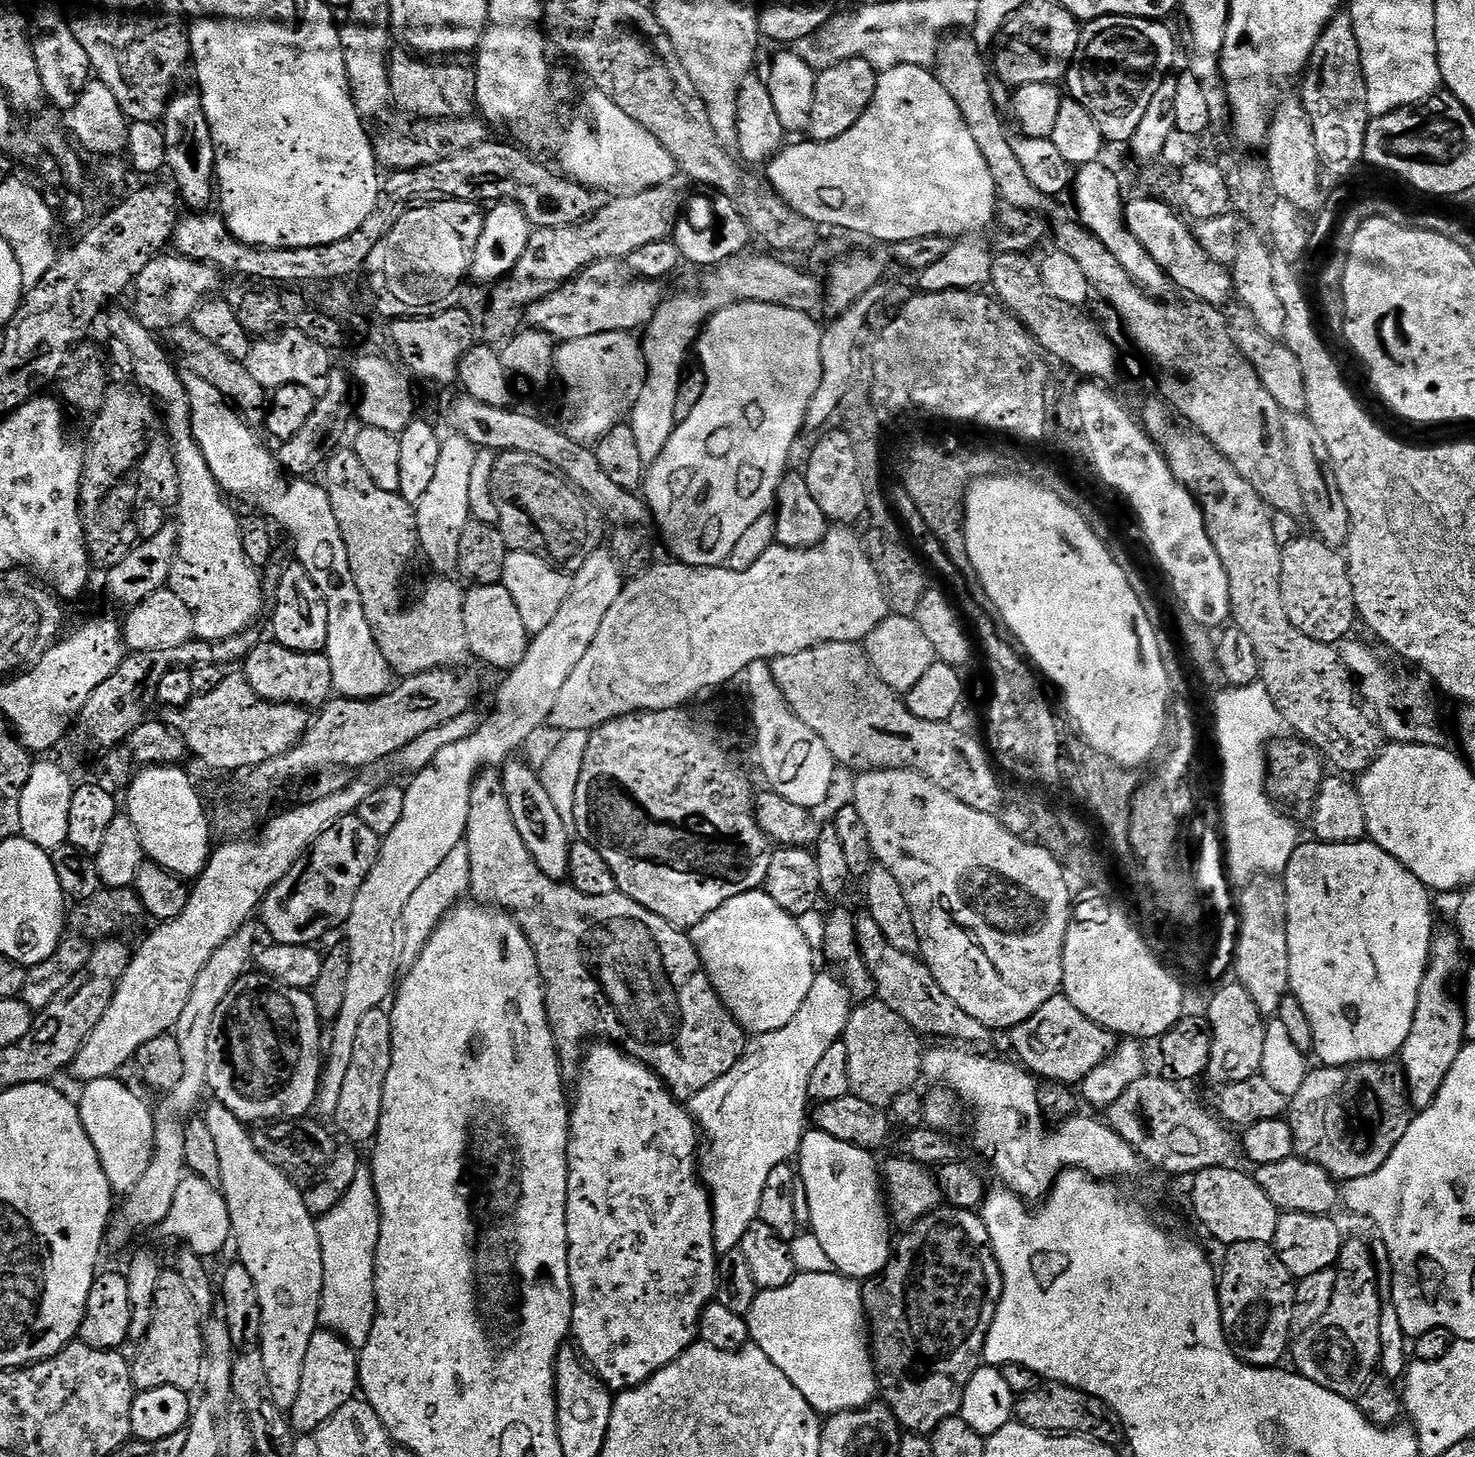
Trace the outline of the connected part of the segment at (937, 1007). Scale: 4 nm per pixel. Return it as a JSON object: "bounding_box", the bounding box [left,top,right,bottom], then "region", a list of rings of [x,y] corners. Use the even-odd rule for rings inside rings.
{"bounding_box":[856,914,990,1046],"region":[[[866,914],[856,916],[856,938],[860,947],[860,959],[868,967],[870,974],[874,978],[874,986],[878,993],[878,998],[898,1018],[906,1018],[906,1022],[921,1037],[937,1036],[940,1042],[959,1042],[964,1046],[976,1046],[972,1044],[984,1044],[990,1036],[990,1030],[982,1022],[970,1018],[956,1008],[950,998],[938,986],[934,974],[924,965],[923,959],[917,958],[908,952],[894,950],[890,942],[882,935],[882,930],[878,930],[878,922]]]}

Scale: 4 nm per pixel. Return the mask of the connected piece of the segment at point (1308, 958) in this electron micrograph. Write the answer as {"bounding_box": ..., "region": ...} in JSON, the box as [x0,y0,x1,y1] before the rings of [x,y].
{"bounding_box":[1282,838,1432,1068],"region":[[[1365,838],[1355,844],[1312,844],[1297,843],[1288,868],[1282,874],[1286,894],[1286,942],[1290,950],[1290,992],[1302,1002],[1306,1018],[1310,1018],[1310,1030],[1314,1034],[1314,1056],[1321,1065],[1329,1068],[1345,1068],[1348,1064],[1370,1064],[1388,1062],[1399,1057],[1404,1048],[1406,1034],[1414,1026],[1414,1010],[1418,1006],[1418,986],[1422,986],[1424,971],[1428,969],[1428,955],[1432,949],[1432,900],[1425,888],[1406,866],[1402,866],[1386,850]]]}

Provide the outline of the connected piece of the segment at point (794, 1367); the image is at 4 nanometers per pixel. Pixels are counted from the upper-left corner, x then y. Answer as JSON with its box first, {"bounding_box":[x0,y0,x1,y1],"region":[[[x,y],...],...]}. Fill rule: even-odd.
{"bounding_box":[746,1271,878,1414],"region":[[[837,1271],[831,1272],[830,1274],[799,1273],[789,1284],[782,1286],[778,1290],[757,1291],[756,1297],[754,1298],[754,1306],[750,1306],[746,1319],[748,1321],[748,1335],[751,1343],[760,1348],[762,1354],[766,1354],[766,1358],[770,1358],[770,1362],[774,1362],[774,1366],[778,1366],[778,1370],[782,1370],[782,1374],[786,1374],[786,1378],[790,1378],[790,1382],[794,1382],[794,1386],[798,1386],[798,1390],[802,1393],[802,1398],[806,1398],[806,1402],[810,1402],[810,1406],[817,1414],[849,1412],[855,1408],[865,1408],[867,1404],[871,1404],[877,1399],[878,1385],[876,1383],[876,1368],[872,1365],[870,1340],[866,1335],[864,1293],[861,1285],[857,1281],[846,1276],[841,1276]]]}

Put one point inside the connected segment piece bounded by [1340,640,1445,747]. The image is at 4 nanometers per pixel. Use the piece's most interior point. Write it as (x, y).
(1402, 709)

